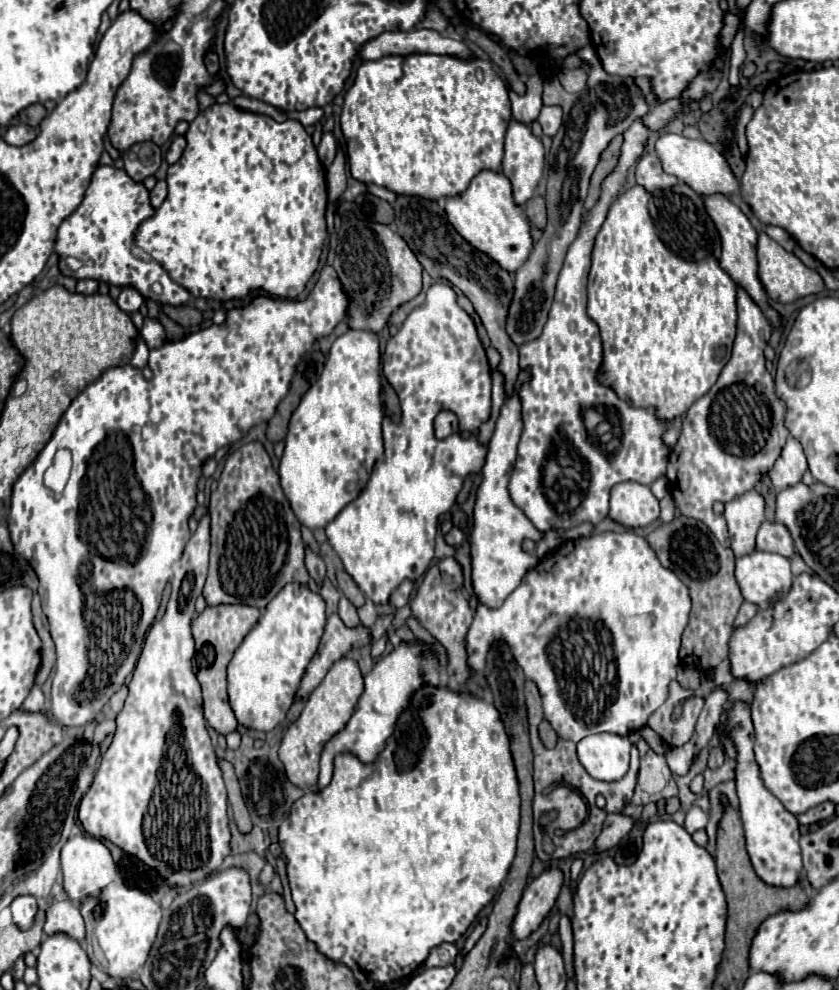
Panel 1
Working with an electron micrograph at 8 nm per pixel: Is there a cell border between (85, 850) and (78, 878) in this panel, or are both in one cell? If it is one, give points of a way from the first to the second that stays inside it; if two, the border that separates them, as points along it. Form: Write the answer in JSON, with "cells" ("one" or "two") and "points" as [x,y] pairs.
{"cells":"one","points":[[79,863]]}

